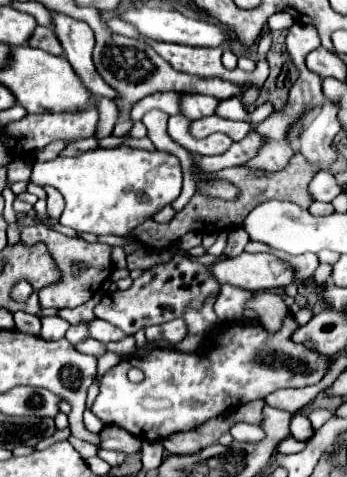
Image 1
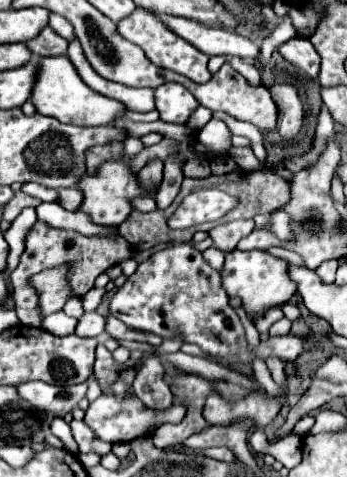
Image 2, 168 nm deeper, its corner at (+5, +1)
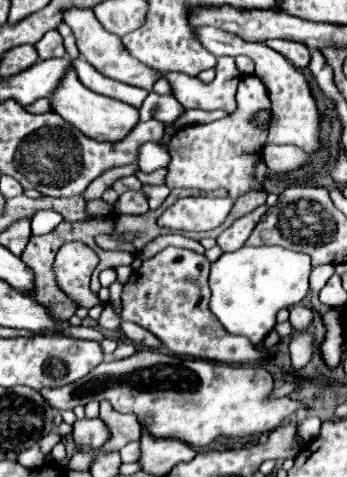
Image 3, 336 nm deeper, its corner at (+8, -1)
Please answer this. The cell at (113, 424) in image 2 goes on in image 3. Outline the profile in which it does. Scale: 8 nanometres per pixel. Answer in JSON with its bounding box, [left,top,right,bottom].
[74,417,110,447]

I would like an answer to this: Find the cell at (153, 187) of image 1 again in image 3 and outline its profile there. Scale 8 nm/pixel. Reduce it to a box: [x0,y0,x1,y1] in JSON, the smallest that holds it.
[138,142,170,173]

